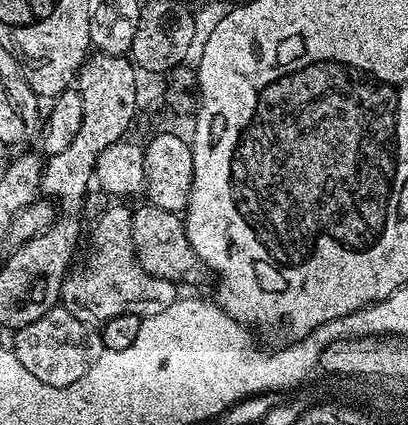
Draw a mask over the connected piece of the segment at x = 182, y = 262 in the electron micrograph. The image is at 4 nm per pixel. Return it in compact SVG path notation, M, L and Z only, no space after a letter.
M151 204L143 205L132 210L130 236L136 262L155 278L177 284L188 281L192 286L198 285L204 274L206 275L206 267L203 260L194 252L194 248L190 248L190 240L184 231L183 217L166 208L158 208Z

